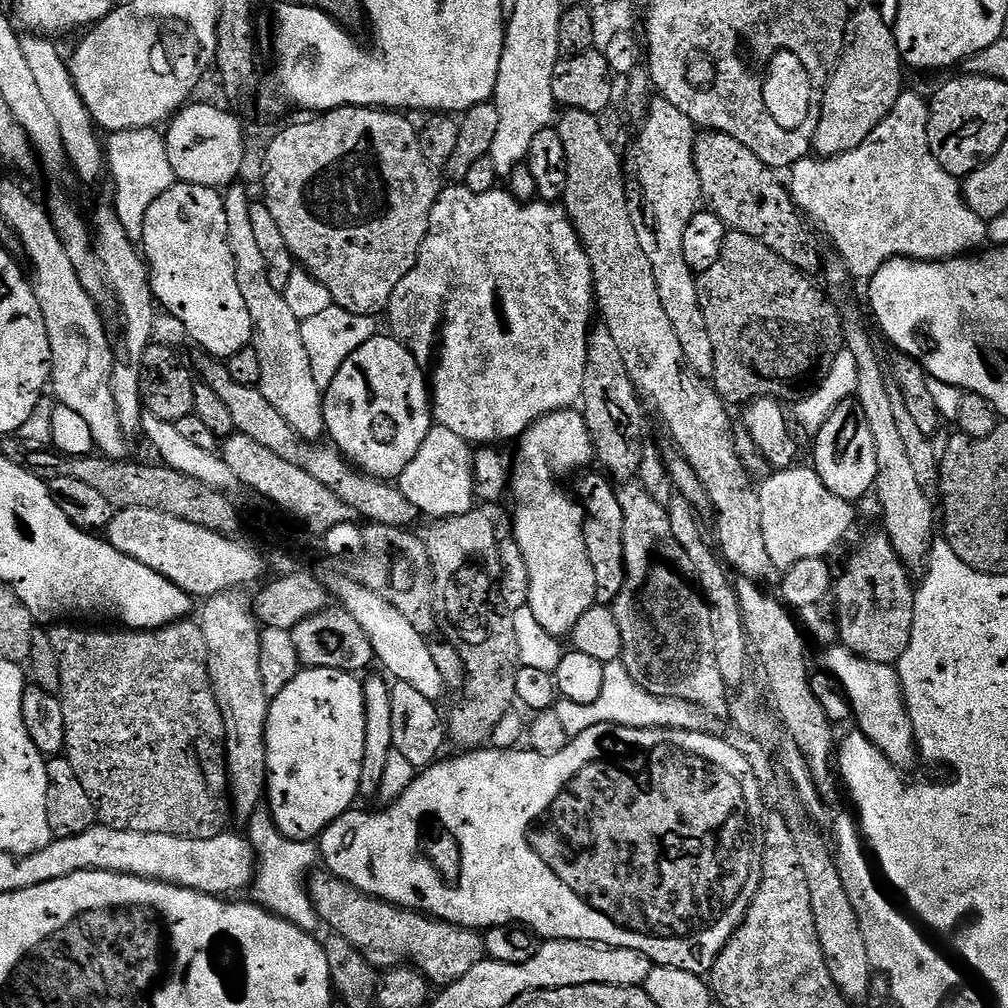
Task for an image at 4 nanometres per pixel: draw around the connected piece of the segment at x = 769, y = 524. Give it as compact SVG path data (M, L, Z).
M815 467L781 468L759 481L762 502L762 534L766 534L766 551L777 570L794 567L802 558L824 558L828 551L847 534L856 520L856 512L849 501L826 490Z

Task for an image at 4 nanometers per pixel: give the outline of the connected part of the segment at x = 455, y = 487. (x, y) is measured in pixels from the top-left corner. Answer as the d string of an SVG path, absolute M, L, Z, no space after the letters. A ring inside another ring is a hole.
M436 424L426 434L422 446L418 446L418 454L406 466L406 470L398 477L400 493L416 507L417 513L424 512L431 518L441 516L457 516L473 511L477 503L476 479L472 469L473 449L467 440L458 438L454 430L446 430L446 426Z

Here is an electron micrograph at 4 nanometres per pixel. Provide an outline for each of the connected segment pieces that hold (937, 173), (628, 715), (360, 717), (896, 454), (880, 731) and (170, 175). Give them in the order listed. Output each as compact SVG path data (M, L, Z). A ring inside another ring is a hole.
M905 90L901 92L898 102L894 102L894 110L890 110L890 114L886 114L886 118L882 118L880 125L869 134L866 142L862 142L862 146L858 146L841 156L799 160L790 169L790 175L792 175L790 191L793 202L821 233L824 231L832 239L832 244L836 247L837 254L841 256L837 257L842 261L844 267L848 269L849 277L856 279L857 276L861 282L867 282L886 262L901 258L906 260L955 260L958 256L975 253L981 247L979 244L988 240L988 224L982 218L978 218L978 214L974 214L974 210L970 210L970 206L966 206L961 181L957 177L950 175L946 170L942 170L942 166L938 166L938 158L934 158L934 154L930 150L930 142L928 141L929 115L929 101L927 99L923 100L916 92Z
M622 662L604 665L605 677L602 681L602 692L590 705L580 705L574 701L561 699L558 704L558 715L562 726L574 737L582 730L599 724L621 724L631 728L673 728L695 732L705 727L705 713L685 700L671 700L650 694L630 678Z
M304 668L282 694L271 697L266 718L266 807L283 836L291 840L315 841L337 818L350 811L355 805L352 803L360 796L362 754L366 754L364 685L353 673Z
M848 320L844 329L846 351L854 354L858 366L858 386L855 399L870 422L870 431L874 434L874 450L878 454L878 478L874 496L880 499L880 508L884 511L884 528L888 541L894 546L898 558L903 564L923 565L932 550L934 533L938 528L938 512L932 509L933 501L918 486L918 477L914 475L914 465L910 463L906 446L902 443L902 433L898 430L894 410L890 407L890 384L886 379L886 368L880 365L876 357L876 348L868 337L868 332L856 320Z
M833 646L819 653L820 665L844 687L848 703L852 705L855 727L863 732L866 739L874 742L888 761L897 766L905 766L918 756L918 749L912 739L912 723L904 705L904 692L900 689L900 676L890 664L879 664L863 660L849 648Z
M139 128L111 133L106 140L106 168L112 172L113 184L116 186L114 207L118 222L137 242L143 241L146 226L146 210L166 194L177 183L174 170L170 166L170 154L164 145L164 136L156 128Z

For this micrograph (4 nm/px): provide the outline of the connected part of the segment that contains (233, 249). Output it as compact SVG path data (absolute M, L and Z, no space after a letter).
M229 187L223 193L224 209L226 210L226 230L230 242L230 254L234 258L234 274L238 278L238 290L242 290L242 299L246 302L246 310L250 310L252 344L258 354L258 359L262 362L262 378L258 387L266 398L266 402L270 402L270 406L274 406L274 410L278 410L278 414L282 414L282 418L286 418L286 422L290 422L290 426L296 431L296 435L301 436L303 440L316 442L326 432L324 427L324 402L322 391L314 382L310 357L306 352L305 343L302 342L301 321L294 318L290 306L286 306L284 294L274 290L274 286L270 286L270 278L266 274L266 261L262 258L262 249L258 246L258 241L256 241L250 223L250 206L253 201L248 197L246 189L236 187Z

